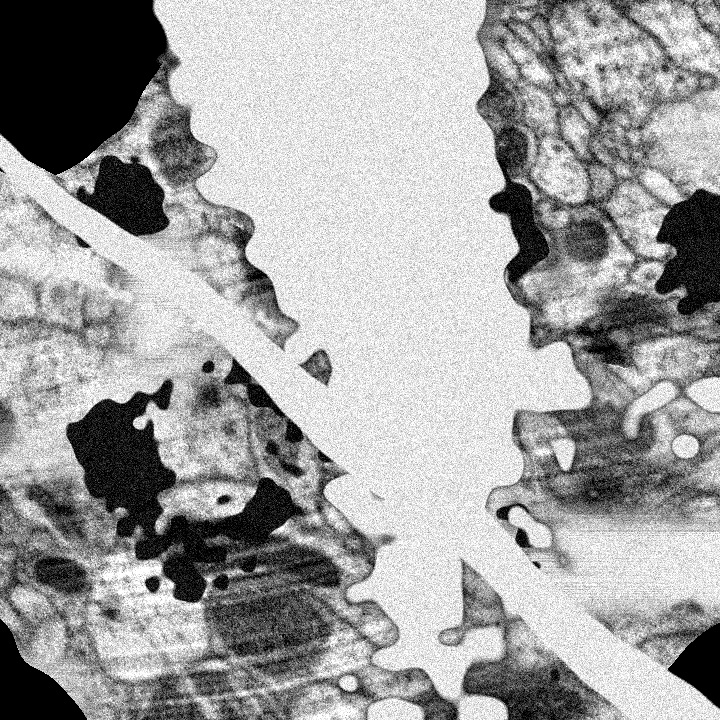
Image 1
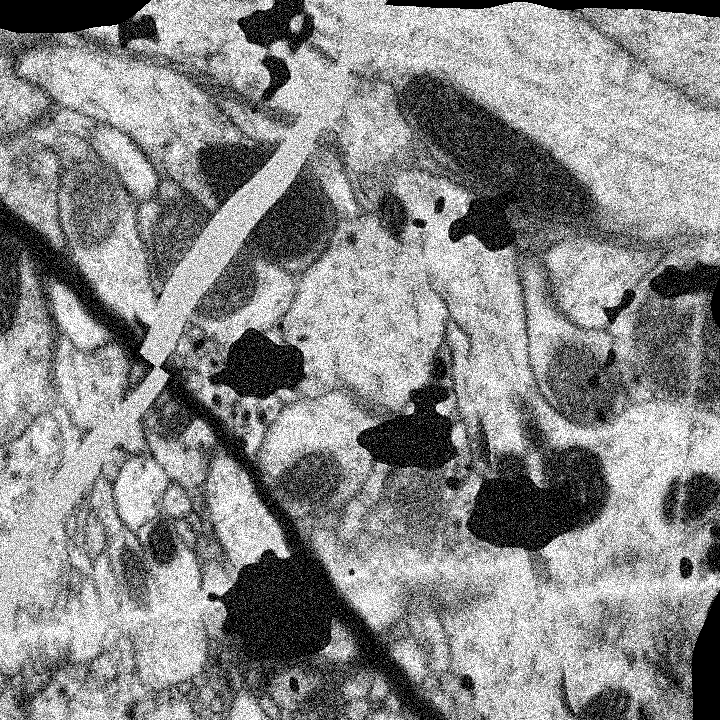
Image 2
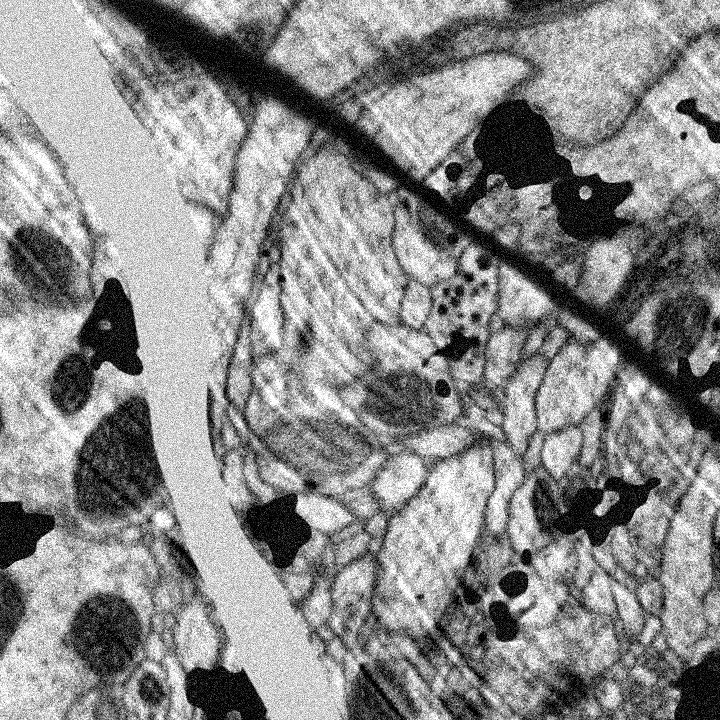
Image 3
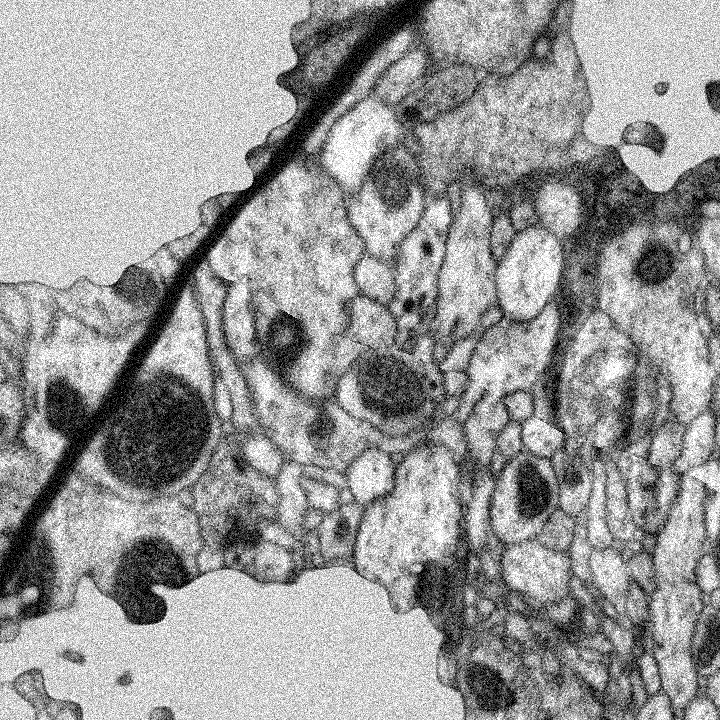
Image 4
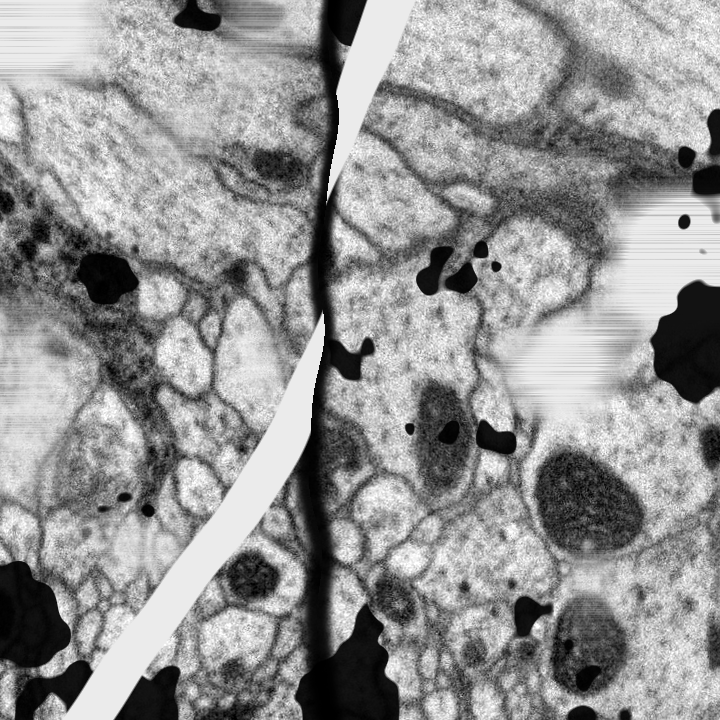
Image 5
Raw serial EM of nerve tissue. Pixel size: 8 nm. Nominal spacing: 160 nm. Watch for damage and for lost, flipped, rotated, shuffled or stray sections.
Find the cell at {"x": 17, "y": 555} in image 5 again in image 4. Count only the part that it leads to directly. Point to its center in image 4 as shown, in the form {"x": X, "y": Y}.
{"x": 701, "y": 439}

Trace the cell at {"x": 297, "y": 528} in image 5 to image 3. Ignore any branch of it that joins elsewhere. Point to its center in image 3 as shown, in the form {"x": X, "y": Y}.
{"x": 521, "y": 417}

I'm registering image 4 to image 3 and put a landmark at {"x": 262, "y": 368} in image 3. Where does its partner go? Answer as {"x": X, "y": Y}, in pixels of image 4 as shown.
{"x": 242, "y": 340}

